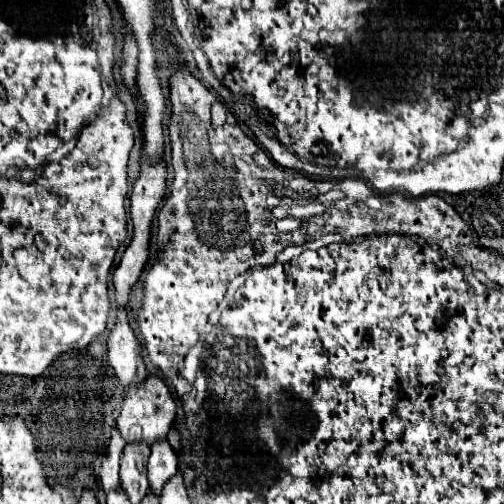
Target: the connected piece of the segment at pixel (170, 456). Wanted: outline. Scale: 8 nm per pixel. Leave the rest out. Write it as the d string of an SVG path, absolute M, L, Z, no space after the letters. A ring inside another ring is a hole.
M156 441L152 445L152 453L148 457L148 481L150 481L150 491L160 495L162 485L178 471L178 455L170 447L170 443Z

